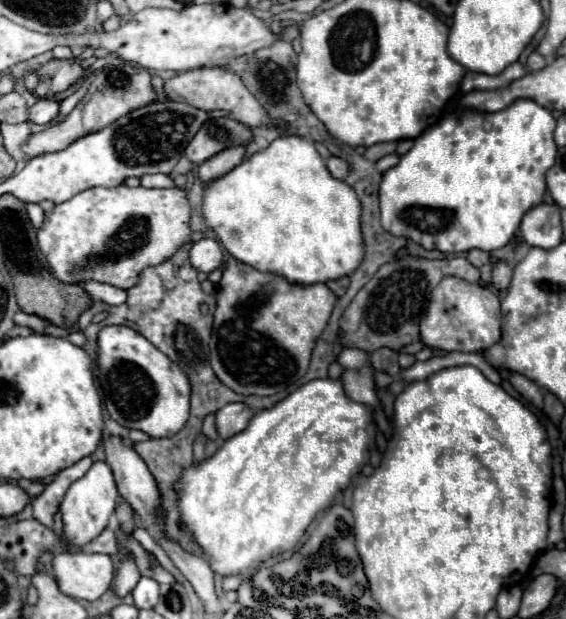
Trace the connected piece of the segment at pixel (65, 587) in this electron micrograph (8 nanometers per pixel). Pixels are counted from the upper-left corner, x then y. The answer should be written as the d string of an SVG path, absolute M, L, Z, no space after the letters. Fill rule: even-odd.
M83 551L59 553L53 559L53 577L65 595L95 601L109 589L115 577L115 567L109 555Z

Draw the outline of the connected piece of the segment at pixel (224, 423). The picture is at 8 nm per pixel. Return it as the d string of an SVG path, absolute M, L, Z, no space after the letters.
M229 403L217 411L217 429L221 439L241 433L253 417L253 411L245 403Z

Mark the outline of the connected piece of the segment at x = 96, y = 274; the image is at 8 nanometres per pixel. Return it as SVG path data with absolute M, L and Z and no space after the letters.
M93 187L87 189L73 199L55 205L53 211L47 213L45 225L37 231L39 249L45 255L53 275L63 283L83 283L89 279L109 283L119 289L129 289L137 283L137 273L141 269L159 265L167 261L181 243L191 235L189 231L189 203L183 189L145 189L145 187Z

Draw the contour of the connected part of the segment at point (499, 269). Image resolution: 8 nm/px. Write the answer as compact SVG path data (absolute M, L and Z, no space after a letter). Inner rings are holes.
M497 261L493 269L493 287L497 291L505 291L511 283L511 277L513 277L513 269L505 261Z

